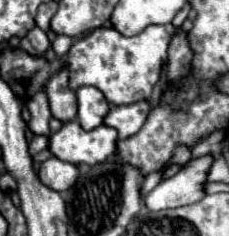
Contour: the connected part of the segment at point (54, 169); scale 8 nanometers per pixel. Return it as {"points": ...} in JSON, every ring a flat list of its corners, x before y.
{"points":[[49,158,39,166,39,178,43,180,43,184,47,184,49,188,57,190,57,192,65,192,71,188,71,184,75,184,79,176,79,168,75,164,63,162,59,158]]}

